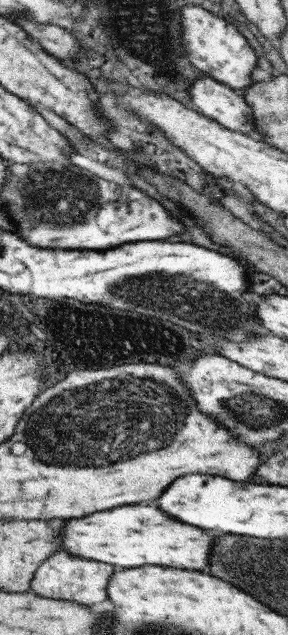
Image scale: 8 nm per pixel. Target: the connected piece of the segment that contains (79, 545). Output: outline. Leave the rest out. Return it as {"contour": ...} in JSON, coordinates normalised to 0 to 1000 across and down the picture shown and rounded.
{"contour":[[[535,792],[451,794],[247,816],[215,828],[212,868],[278,880],[354,883],[420,894],[497,890],[715,899],[743,843],[583,814]]]}

